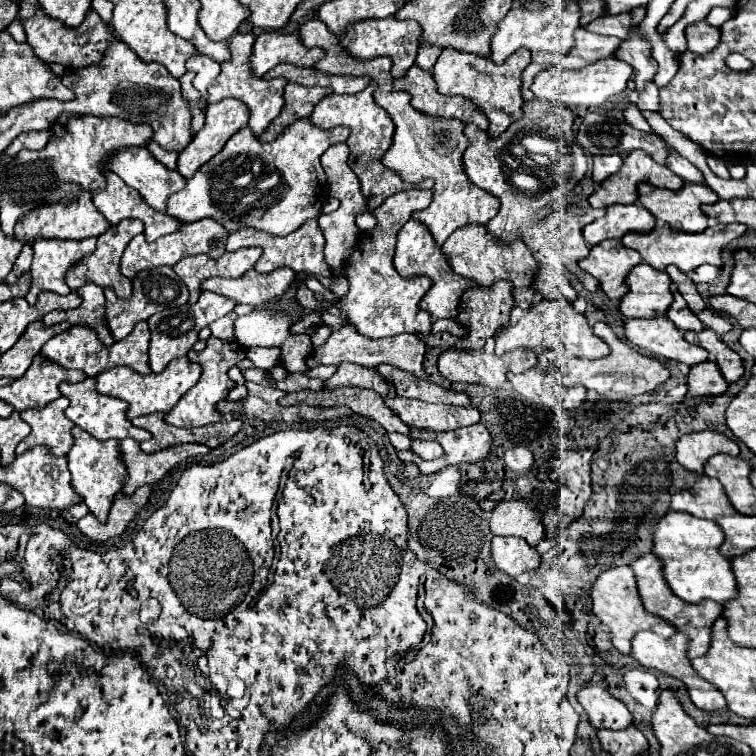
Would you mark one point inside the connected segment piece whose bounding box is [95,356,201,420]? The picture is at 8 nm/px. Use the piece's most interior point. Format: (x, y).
(155, 392)

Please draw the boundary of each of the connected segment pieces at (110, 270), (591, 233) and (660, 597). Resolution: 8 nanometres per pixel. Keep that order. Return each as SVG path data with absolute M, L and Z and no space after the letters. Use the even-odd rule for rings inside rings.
M121 220L117 226L109 228L103 236L97 238L97 250L93 256L85 258L81 264L73 266L67 276L65 276L65 282L71 290L77 290L79 286L85 286L85 284L97 284L101 286L103 290L105 288L113 288L117 298L121 300L127 300L131 296L131 280L125 278L121 272L119 272L119 260L123 256L123 250L125 246L137 236L137 234L143 234L143 224L141 220Z
M639 204L629 206L609 206L603 218L587 224L583 228L583 238L589 246L599 244L601 240L619 240L627 232L651 232L655 226L655 218Z
M645 554L637 560L631 562L631 568L635 572L635 580L637 580L637 590L643 602L645 612L665 620L667 624L673 624L673 628L677 628L677 632L689 636L689 648L687 648L687 656L689 660L703 656L709 648L709 632L711 632L711 624L719 618L721 614L721 604L713 602L713 600L703 600L701 604L689 604L683 602L681 598L673 596L673 592L669 590L669 586L665 584L663 576L661 576L661 562L657 560L655 554Z

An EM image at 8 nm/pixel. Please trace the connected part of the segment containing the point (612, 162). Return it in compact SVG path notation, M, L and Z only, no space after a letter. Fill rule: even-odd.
M619 154L609 156L595 156L593 158L593 182L601 184L607 176L615 174L623 164L623 158Z

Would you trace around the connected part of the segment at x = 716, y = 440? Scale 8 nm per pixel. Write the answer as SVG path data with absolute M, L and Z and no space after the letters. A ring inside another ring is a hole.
M711 430L685 434L677 440L677 462L691 472L703 474L705 462L715 454L739 456L739 446L725 434Z

